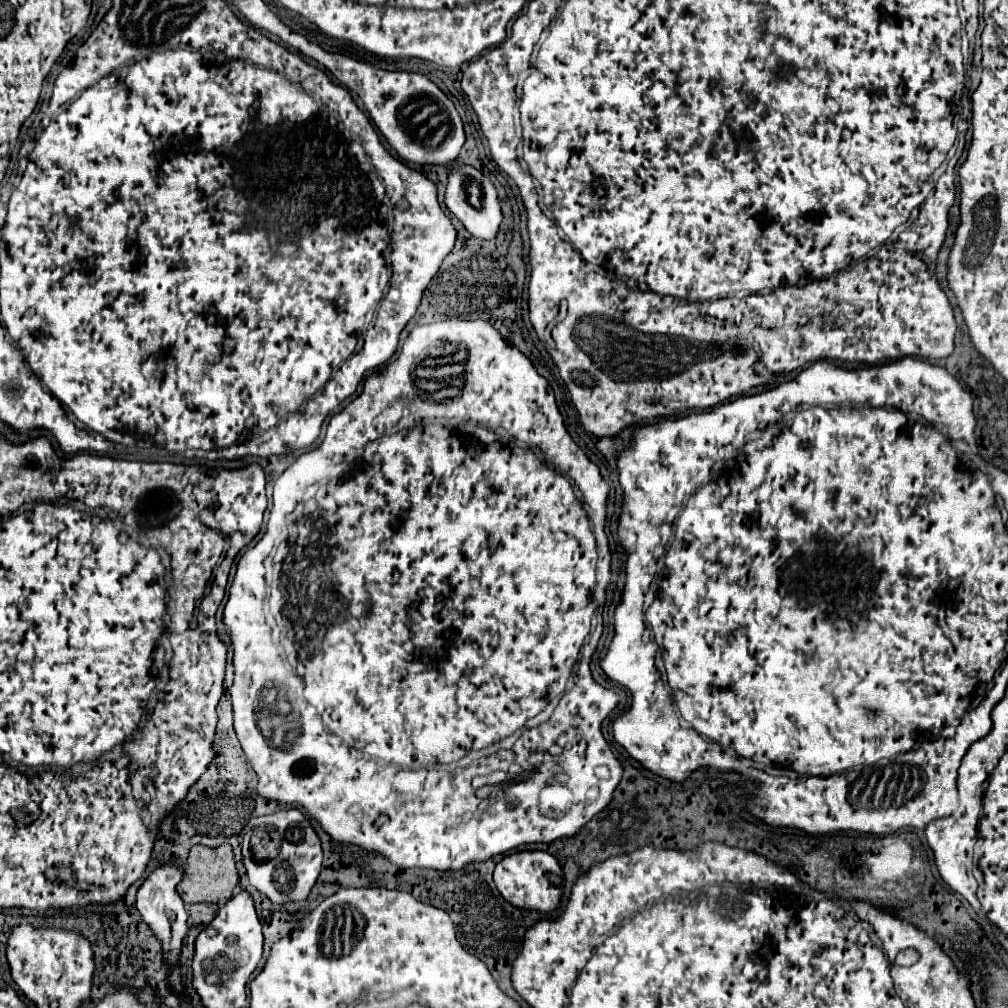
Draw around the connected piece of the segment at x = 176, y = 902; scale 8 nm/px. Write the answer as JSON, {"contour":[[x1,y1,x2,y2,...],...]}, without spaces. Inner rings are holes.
{"contour":[[176,861,162,863,144,879,144,883,140,885,140,889,136,893,136,907,138,907,144,923,156,933,156,937,160,937,162,947,166,951,166,963,174,965,174,969,170,971,168,979,170,979,170,985,174,987,174,995,176,997,180,997,180,991,182,991,182,983,180,983,182,977,180,977,180,967,178,967,178,955,180,955,182,939,188,933,188,913,184,909,184,903,182,903,180,895,176,893,176,885,180,883,180,879,182,879,182,867]]}

